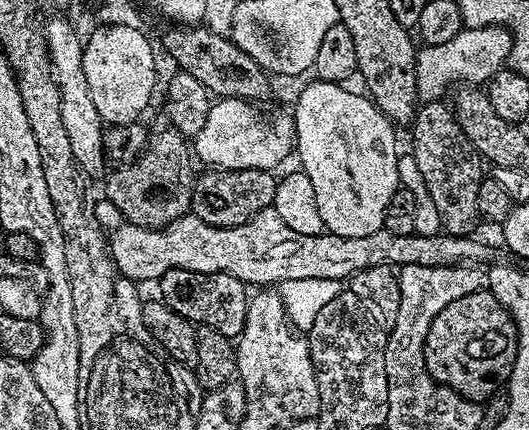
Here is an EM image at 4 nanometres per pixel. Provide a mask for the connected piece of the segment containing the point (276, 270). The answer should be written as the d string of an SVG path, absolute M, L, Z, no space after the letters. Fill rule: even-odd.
M273 207L231 228L212 226L192 214L176 218L166 228L138 228L129 222L119 225L108 236L110 261L118 269L118 275L135 282L156 282L169 268L227 272L247 286L280 286L283 281L296 278L332 278L346 282L360 270L372 266L419 263L420 266L444 267L491 259L489 246L474 240L473 235L394 236L385 230L364 234L364 238L344 238L325 230L317 236L300 234L292 230Z

